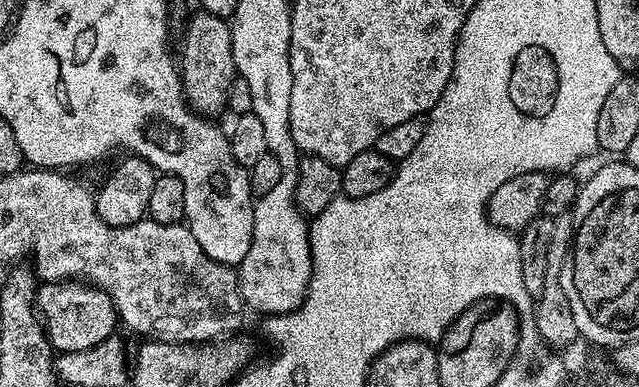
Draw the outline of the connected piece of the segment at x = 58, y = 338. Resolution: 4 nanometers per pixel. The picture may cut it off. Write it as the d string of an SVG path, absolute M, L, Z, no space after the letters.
M78 279L39 284L36 304L46 338L58 353L88 351L88 347L104 343L104 339L115 336L114 324L117 326L120 321L110 296L102 289Z

